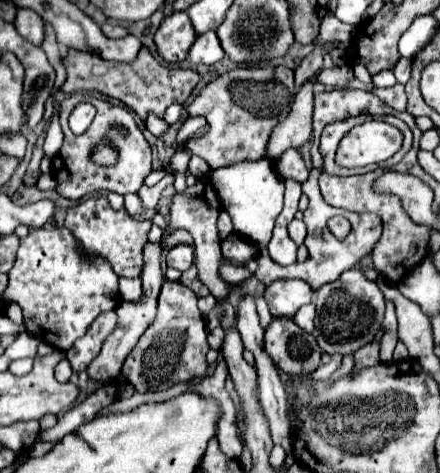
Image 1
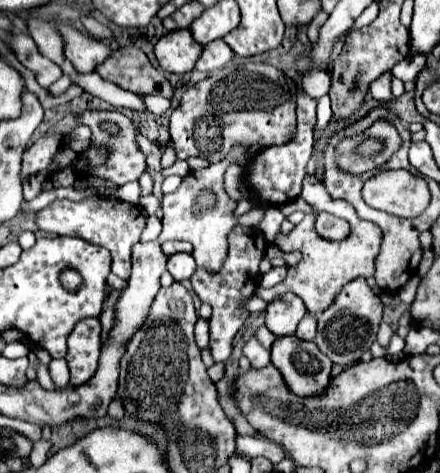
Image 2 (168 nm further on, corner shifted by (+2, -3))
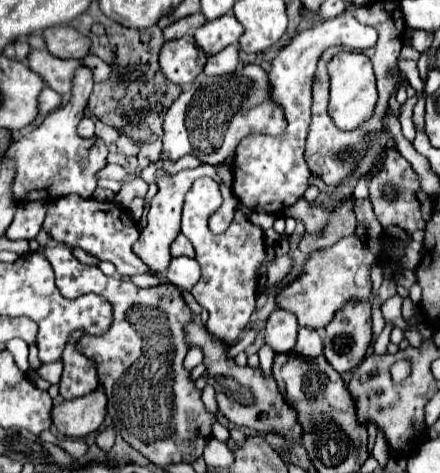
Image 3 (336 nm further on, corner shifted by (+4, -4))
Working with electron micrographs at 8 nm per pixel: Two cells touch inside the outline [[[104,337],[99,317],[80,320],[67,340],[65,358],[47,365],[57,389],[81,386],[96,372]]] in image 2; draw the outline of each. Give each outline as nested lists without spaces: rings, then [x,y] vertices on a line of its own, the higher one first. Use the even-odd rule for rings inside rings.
[[[99,317],[80,320],[67,340],[68,386],[81,386],[96,372],[104,337]]]
[[[53,359],[47,365],[50,371],[50,376],[52,377],[52,382],[54,382],[57,389],[67,389],[69,383],[69,369],[67,367],[66,359]]]

